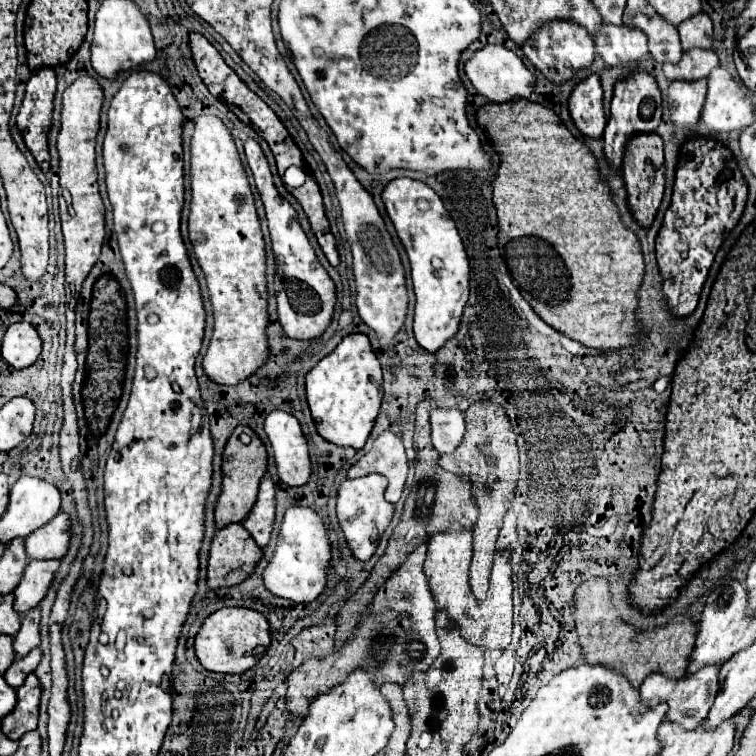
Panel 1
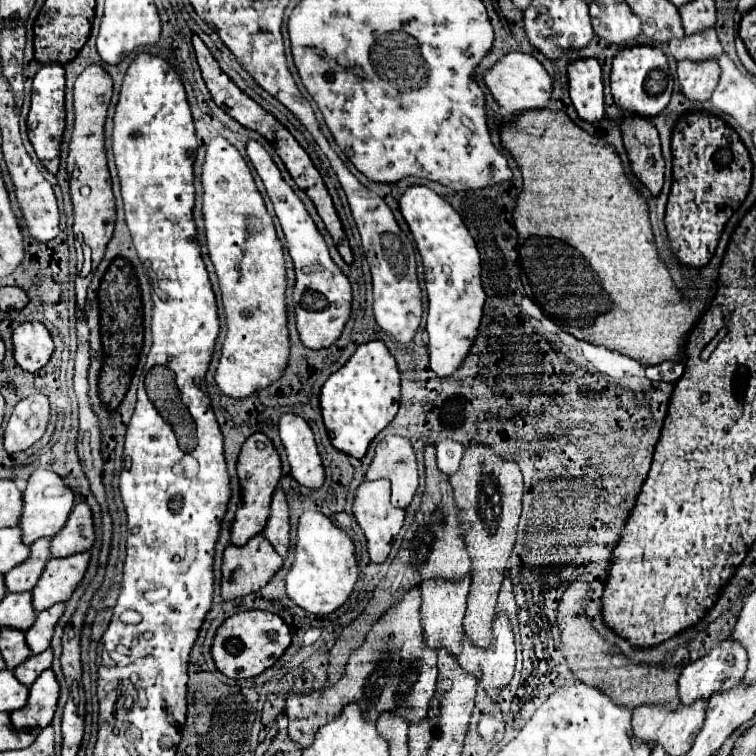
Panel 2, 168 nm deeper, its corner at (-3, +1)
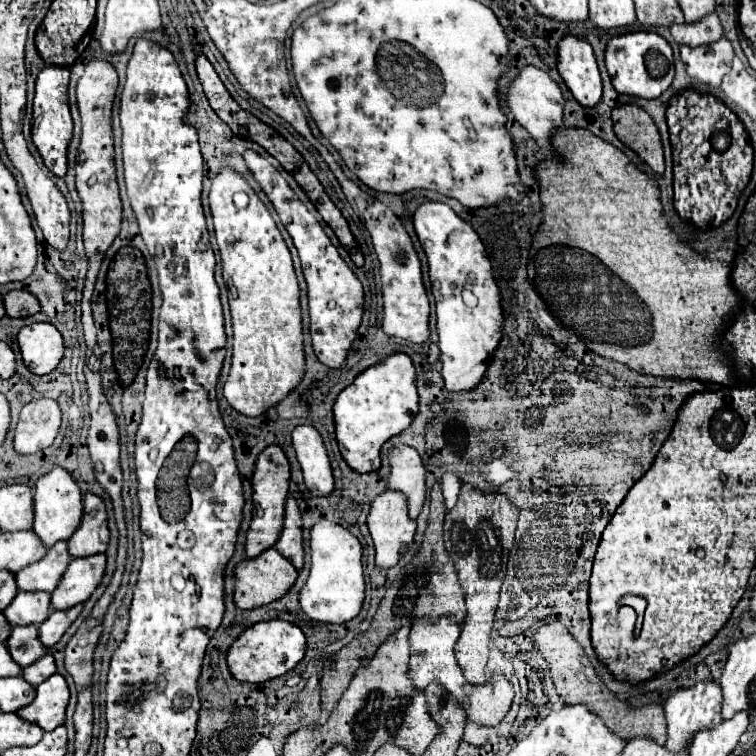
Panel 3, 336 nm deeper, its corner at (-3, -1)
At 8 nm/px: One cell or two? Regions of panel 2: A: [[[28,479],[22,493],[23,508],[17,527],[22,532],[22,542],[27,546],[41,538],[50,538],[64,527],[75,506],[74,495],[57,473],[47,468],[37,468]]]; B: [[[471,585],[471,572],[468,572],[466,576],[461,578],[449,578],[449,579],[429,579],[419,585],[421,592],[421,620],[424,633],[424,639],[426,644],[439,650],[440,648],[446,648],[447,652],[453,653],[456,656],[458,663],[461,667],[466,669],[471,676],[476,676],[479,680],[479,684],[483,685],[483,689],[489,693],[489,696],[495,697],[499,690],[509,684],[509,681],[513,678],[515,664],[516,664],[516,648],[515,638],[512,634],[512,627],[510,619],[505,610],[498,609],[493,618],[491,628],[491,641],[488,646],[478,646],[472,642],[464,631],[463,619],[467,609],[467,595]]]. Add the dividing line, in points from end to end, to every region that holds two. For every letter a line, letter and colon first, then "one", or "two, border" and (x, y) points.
A: one
B: one

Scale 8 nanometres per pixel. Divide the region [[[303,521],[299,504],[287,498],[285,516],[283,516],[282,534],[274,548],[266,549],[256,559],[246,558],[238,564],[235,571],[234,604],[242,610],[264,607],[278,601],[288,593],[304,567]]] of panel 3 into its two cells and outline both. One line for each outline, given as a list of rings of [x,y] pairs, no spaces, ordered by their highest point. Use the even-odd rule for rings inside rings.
[[[287,498],[285,516],[283,516],[282,534],[274,545],[276,551],[290,561],[299,571],[304,567],[303,521],[299,504],[292,498]]]
[[[276,548],[266,549],[256,559],[246,558],[235,569],[234,604],[242,610],[264,607],[288,593],[299,577],[299,572]]]

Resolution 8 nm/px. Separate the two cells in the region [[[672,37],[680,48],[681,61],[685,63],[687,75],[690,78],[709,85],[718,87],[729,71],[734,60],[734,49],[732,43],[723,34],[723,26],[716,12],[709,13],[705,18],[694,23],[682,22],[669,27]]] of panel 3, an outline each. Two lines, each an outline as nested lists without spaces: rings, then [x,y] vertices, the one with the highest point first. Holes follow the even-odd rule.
[[[716,12],[694,23],[682,22],[669,27],[672,37],[680,46],[701,47],[717,42],[723,34],[723,26]]]
[[[722,34],[717,42],[705,46],[681,46],[680,55],[690,78],[715,88],[731,71],[735,53],[726,34]]]

